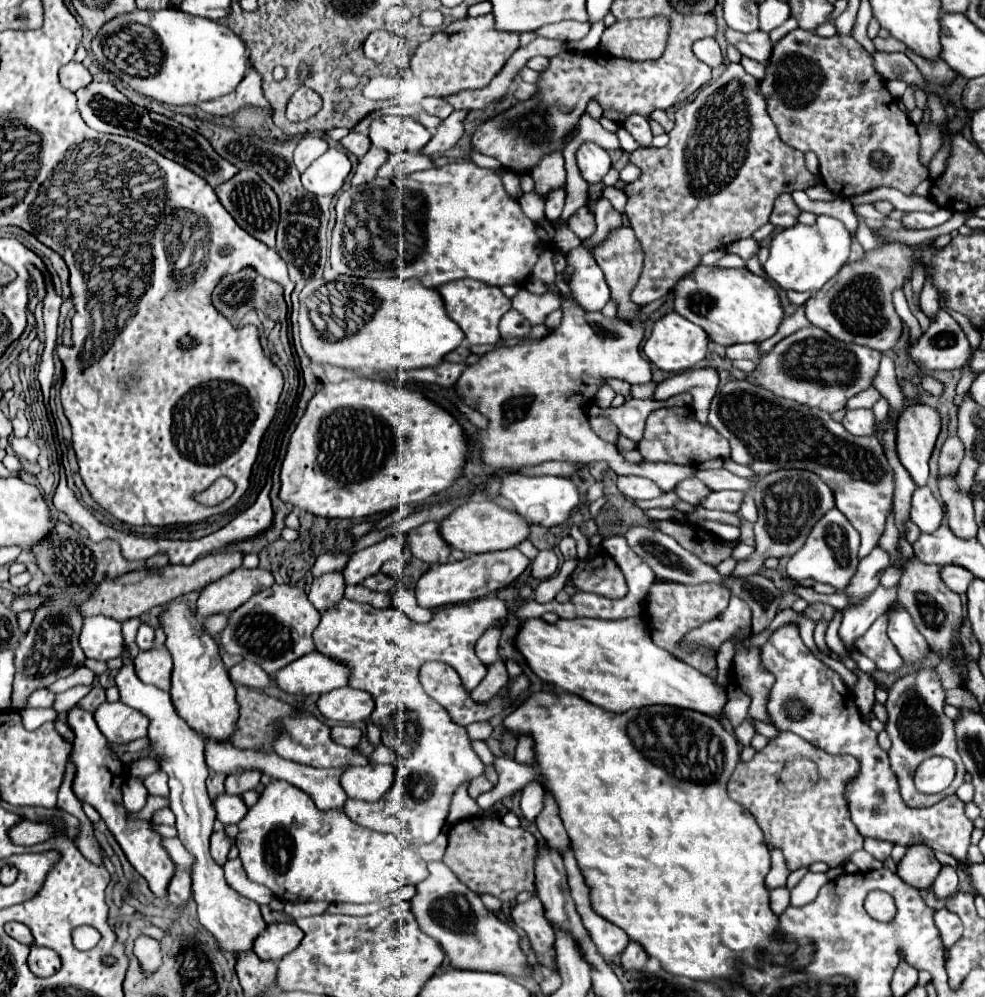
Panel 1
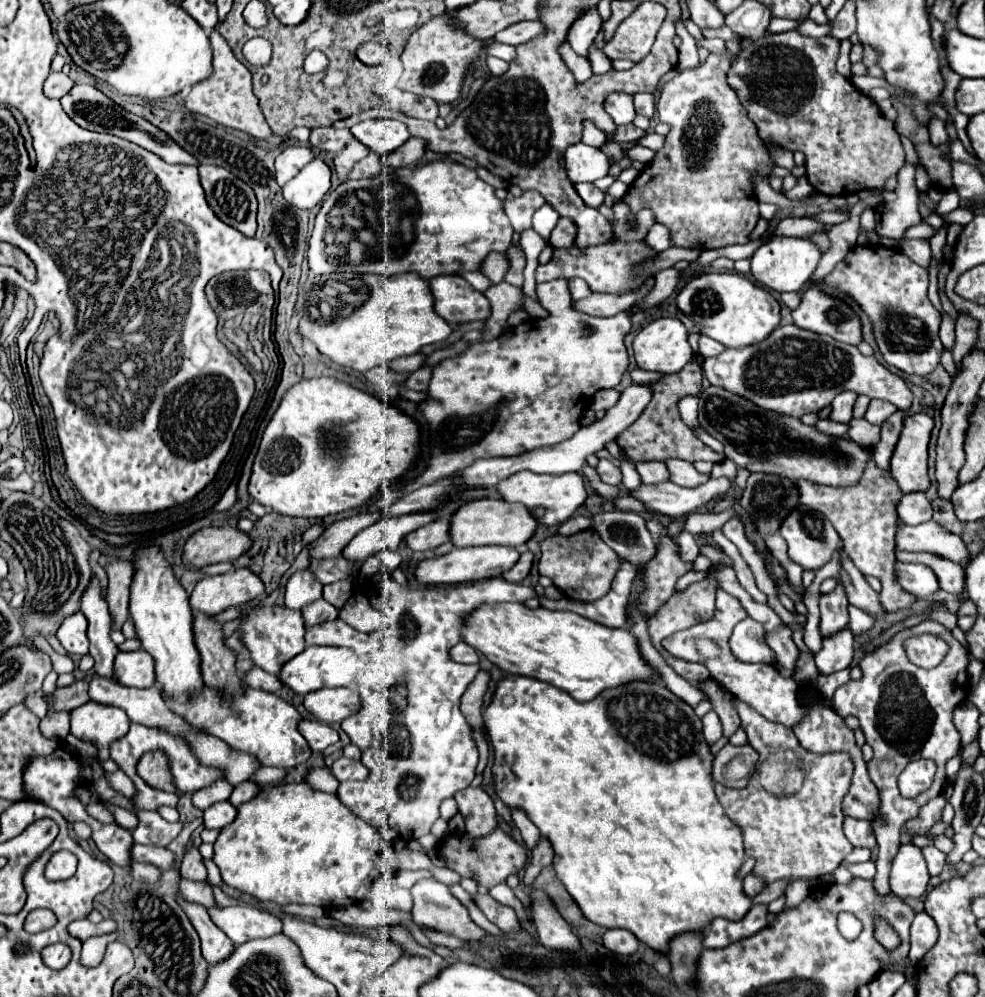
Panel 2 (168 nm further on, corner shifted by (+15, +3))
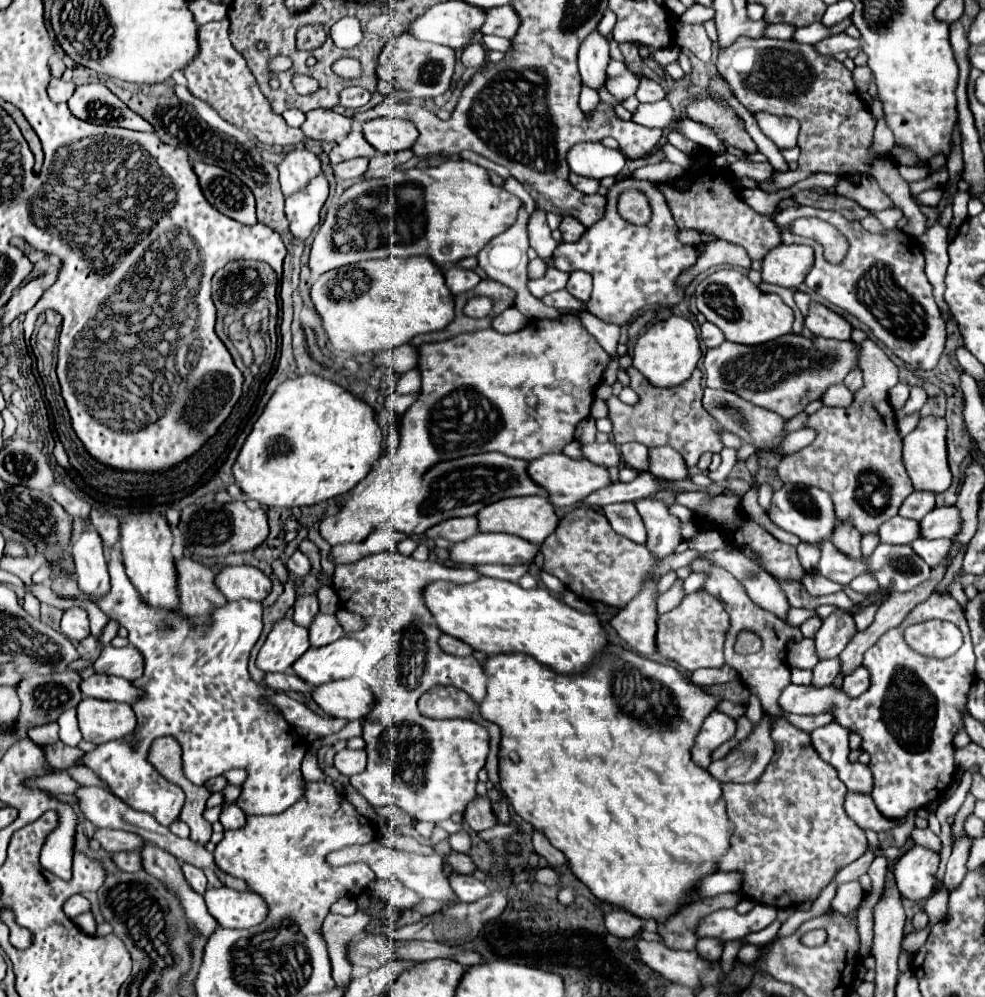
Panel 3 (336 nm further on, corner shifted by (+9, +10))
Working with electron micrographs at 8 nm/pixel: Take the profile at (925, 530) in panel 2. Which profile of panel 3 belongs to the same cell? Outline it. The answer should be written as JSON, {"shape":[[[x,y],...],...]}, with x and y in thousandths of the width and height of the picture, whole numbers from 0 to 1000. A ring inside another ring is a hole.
{"shape":[[[916,518],[904,520],[904,524],[897,524],[895,532],[891,532],[895,546],[926,546],[928,542],[936,540],[934,536],[934,524],[922,522]]]}

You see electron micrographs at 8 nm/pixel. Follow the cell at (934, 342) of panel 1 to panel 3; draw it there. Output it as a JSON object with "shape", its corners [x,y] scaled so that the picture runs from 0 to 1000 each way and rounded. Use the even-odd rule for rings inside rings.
{"shape":[[[822,207],[798,209],[786,217],[786,223],[794,231],[796,245],[820,245],[828,253],[828,263],[818,285],[822,291],[830,293],[845,305],[861,311],[873,323],[877,323],[885,335],[895,341],[914,361],[926,369],[946,371],[950,369],[960,343],[960,325],[954,319],[954,311],[946,299],[946,287],[938,273],[938,257],[932,241],[920,237],[918,233],[904,231],[902,235],[883,235],[873,223],[863,223],[851,213],[830,211]],[[816,217],[828,217],[845,227],[849,227],[861,241],[863,249],[859,259],[853,265],[843,265],[837,259],[835,247],[824,239],[806,237],[802,227],[806,221]]]}

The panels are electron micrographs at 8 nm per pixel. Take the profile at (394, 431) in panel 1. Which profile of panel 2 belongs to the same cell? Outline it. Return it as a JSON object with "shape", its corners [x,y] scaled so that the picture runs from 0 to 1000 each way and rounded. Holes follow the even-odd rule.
{"shape":[[[307,380],[294,388],[272,422],[264,450],[258,458],[252,494],[264,507],[294,519],[331,519],[355,513],[380,501],[390,484],[402,484],[424,458],[424,426],[404,410],[394,410],[386,400],[357,386],[337,380]]]}

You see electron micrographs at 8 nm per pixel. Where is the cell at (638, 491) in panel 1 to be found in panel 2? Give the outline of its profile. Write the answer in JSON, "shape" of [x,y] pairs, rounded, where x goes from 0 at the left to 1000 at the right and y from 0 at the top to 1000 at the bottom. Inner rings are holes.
{"shape":[[[609,460],[605,466],[605,472],[607,472],[609,480],[617,486],[627,486],[631,482],[631,474],[629,474],[627,466],[621,464],[619,460]]]}

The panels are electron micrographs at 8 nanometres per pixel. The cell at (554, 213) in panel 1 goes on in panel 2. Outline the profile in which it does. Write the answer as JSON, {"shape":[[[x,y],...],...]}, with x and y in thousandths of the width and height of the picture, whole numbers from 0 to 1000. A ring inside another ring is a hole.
{"shape":[[[550,206],[544,214],[542,214],[542,220],[540,220],[540,230],[552,240],[552,242],[556,242],[556,238],[558,238],[558,234],[560,234],[560,230],[564,228],[564,224],[566,224],[566,220],[569,220],[569,216],[560,210],[560,206]]]}

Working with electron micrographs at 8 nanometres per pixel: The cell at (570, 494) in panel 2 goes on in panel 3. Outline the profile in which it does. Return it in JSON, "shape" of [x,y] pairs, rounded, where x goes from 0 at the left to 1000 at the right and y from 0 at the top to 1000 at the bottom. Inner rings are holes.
{"shape":[[[552,455],[550,459],[544,459],[544,461],[536,463],[534,473],[540,479],[540,483],[544,483],[548,489],[554,491],[552,497],[558,502],[558,506],[562,510],[585,508],[591,502],[595,502],[595,497],[599,497],[601,493],[619,485],[619,477],[617,477],[615,469],[605,467],[597,461],[579,461],[573,455]]]}

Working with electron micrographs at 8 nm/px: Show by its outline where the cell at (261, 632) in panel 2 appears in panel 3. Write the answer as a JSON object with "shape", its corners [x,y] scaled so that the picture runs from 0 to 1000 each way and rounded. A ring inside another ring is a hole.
{"shape":[[[296,620],[278,624],[268,648],[264,650],[260,668],[268,674],[290,674],[315,650],[315,636]]]}

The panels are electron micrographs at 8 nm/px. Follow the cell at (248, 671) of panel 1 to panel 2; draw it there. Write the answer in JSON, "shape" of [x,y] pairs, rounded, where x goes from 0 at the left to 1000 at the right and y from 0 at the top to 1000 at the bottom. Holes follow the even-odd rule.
{"shape":[[[258,669],[256,673],[248,675],[248,683],[258,689],[258,691],[266,691],[266,693],[274,693],[274,695],[280,695],[282,691],[286,691],[286,683],[280,679],[280,677],[274,677],[274,675],[268,675],[264,669]]]}

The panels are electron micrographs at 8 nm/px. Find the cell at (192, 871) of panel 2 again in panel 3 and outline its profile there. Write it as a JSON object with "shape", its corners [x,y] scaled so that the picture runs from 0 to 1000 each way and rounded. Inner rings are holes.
{"shape":[[[185,867],[185,875],[187,875],[191,887],[193,887],[199,895],[207,897],[207,893],[209,893],[209,879],[207,879],[207,875],[201,873],[199,869],[193,869],[193,867]]]}

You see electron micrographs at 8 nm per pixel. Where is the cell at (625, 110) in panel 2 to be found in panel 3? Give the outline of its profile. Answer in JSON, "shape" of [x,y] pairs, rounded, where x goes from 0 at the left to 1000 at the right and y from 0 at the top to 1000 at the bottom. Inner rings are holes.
{"shape":[[[621,60],[615,70],[615,88],[631,104],[646,94],[650,80],[636,68],[636,64]]]}

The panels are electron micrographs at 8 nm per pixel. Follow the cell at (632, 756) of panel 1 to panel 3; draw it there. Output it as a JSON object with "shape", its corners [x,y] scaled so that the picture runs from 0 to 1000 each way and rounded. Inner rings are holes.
{"shape":[[[617,646],[615,656],[609,656],[601,668],[589,676],[589,678],[566,678],[558,670],[542,664],[538,658],[532,656],[508,656],[497,658],[491,676],[495,680],[495,696],[487,706],[489,720],[504,724],[508,728],[508,792],[514,796],[516,804],[524,812],[526,818],[530,818],[540,828],[552,832],[556,843],[562,851],[573,855],[577,869],[581,877],[599,891],[599,895],[611,903],[621,907],[623,911],[638,913],[640,917],[652,921],[652,923],[666,923],[668,927],[676,925],[680,919],[684,919],[692,909],[696,909],[701,903],[709,903],[707,891],[713,881],[729,875],[729,861],[733,861],[739,851],[745,837],[745,826],[741,824],[737,816],[737,804],[733,798],[731,784],[719,776],[719,772],[709,770],[703,762],[703,748],[711,734],[711,728],[715,720],[725,712],[729,706],[729,700],[715,696],[711,690],[701,686],[686,668],[664,664],[658,660],[652,660],[648,656],[636,654],[627,646]]]}

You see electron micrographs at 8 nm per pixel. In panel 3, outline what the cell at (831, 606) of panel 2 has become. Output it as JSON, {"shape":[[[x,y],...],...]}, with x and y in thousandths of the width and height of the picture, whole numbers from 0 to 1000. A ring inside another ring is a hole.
{"shape":[[[849,610],[841,620],[835,622],[832,632],[828,634],[830,658],[832,660],[851,658],[867,636],[869,636],[867,618],[857,610]]]}

